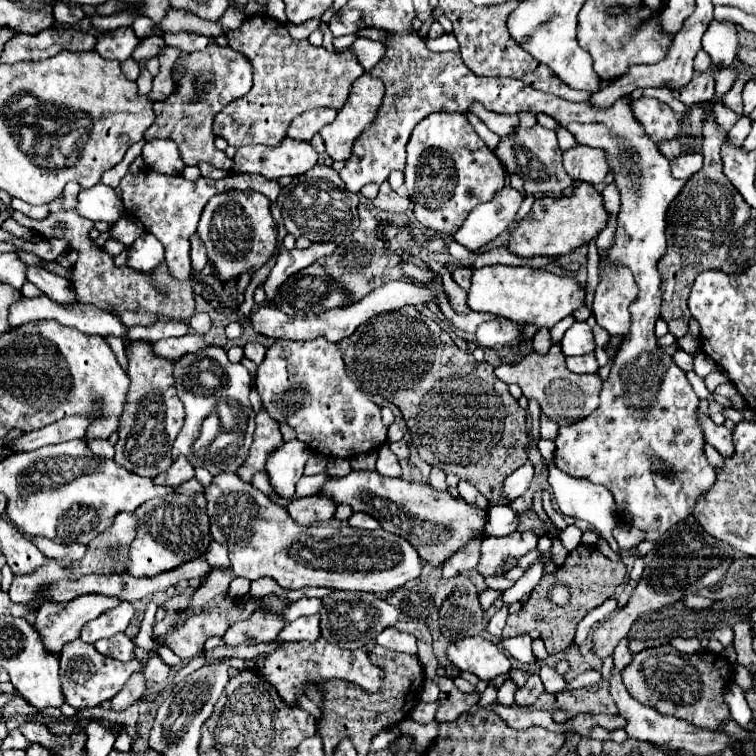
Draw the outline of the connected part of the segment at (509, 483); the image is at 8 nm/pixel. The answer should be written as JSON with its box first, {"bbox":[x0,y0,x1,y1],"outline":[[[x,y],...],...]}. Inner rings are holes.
{"bbox":[501,461,533,501],"outline":[[[527,461],[523,467],[519,467],[515,473],[511,473],[511,475],[507,475],[505,477],[505,481],[503,481],[503,487],[501,487],[501,495],[507,499],[507,501],[515,501],[517,497],[521,497],[525,491],[527,491],[527,487],[529,487],[529,483],[531,483],[531,479],[533,479],[533,465],[531,465],[531,461]]]}

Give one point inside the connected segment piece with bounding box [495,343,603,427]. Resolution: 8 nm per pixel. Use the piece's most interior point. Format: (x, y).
(565, 397)

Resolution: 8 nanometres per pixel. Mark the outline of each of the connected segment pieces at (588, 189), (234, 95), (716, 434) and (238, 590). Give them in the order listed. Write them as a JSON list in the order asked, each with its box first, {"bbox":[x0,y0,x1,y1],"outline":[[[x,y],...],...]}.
[{"bbox":[509,183,609,257],"outline":[[[581,183],[571,197],[537,199],[533,203],[533,209],[515,227],[515,233],[511,233],[509,249],[521,257],[535,257],[535,255],[561,257],[593,241],[607,227],[607,221],[609,211],[603,205],[603,195],[591,183]]]},{"bbox":[145,43,253,171],"outline":[[[209,43],[203,51],[191,53],[185,65],[185,75],[181,79],[173,77],[177,87],[169,95],[169,99],[153,103],[155,121],[145,131],[145,141],[171,139],[177,143],[185,165],[197,165],[205,161],[217,169],[231,171],[233,159],[229,159],[225,151],[219,151],[215,147],[213,143],[215,135],[211,131],[211,125],[221,107],[243,97],[251,89],[251,77],[253,77],[251,61],[245,55],[239,55],[237,51],[233,51],[231,47]]]},{"bbox":[697,413,733,457],"outline":[[[699,413],[699,415],[697,415],[697,421],[699,421],[699,425],[701,425],[701,429],[703,429],[703,435],[705,435],[705,441],[707,441],[709,445],[713,445],[723,457],[733,455],[731,431],[729,431],[727,427],[715,425],[715,423],[711,421],[711,417],[705,415],[705,413]]]},{"bbox":[228,577,250,597],"outline":[[[234,577],[228,592],[231,597],[244,596],[250,591],[250,580],[243,577]]]}]

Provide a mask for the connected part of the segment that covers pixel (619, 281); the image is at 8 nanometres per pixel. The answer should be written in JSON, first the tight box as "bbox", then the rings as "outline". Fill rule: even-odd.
{"bbox":[593,269,637,337],"outline":[[[617,269],[611,275],[599,279],[595,301],[593,301],[593,315],[597,325],[609,331],[609,335],[625,337],[629,331],[629,305],[637,295],[635,281],[627,269]]]}

